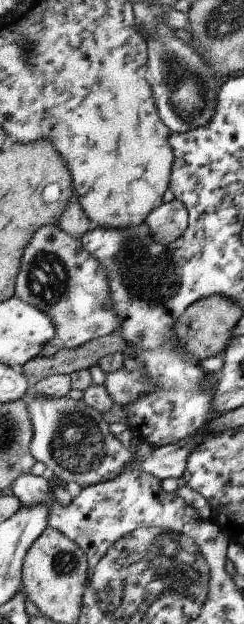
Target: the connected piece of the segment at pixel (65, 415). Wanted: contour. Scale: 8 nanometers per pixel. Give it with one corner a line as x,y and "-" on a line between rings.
34,395
32,401
27,403
33,427
33,438
30,451
36,461
46,465
48,474
62,480
65,484
76,483
85,488
97,483
104,483
118,477
123,472
127,462
134,457
132,449
124,447
117,437
112,435
110,424
104,421
102,414
96,409
88,407
84,399
74,400
69,395
66,397
44,397

